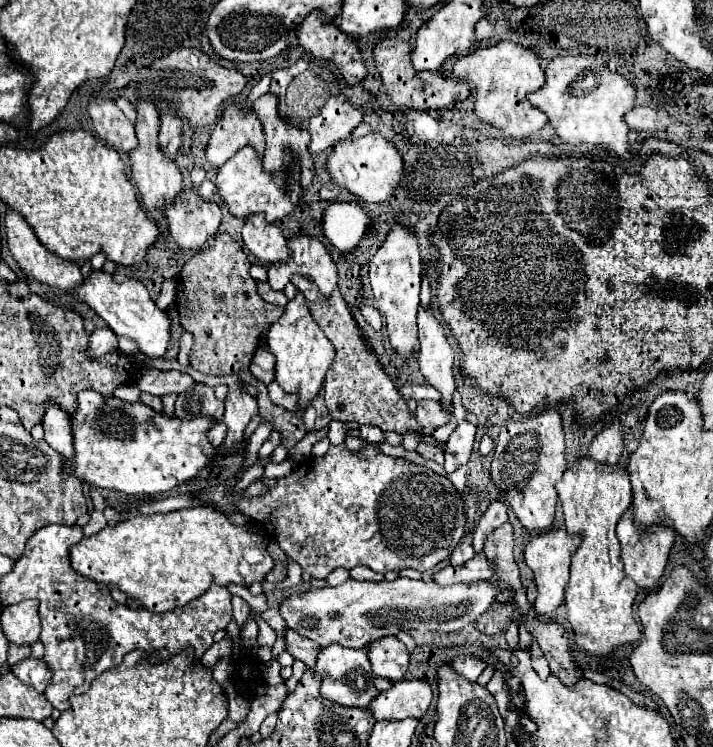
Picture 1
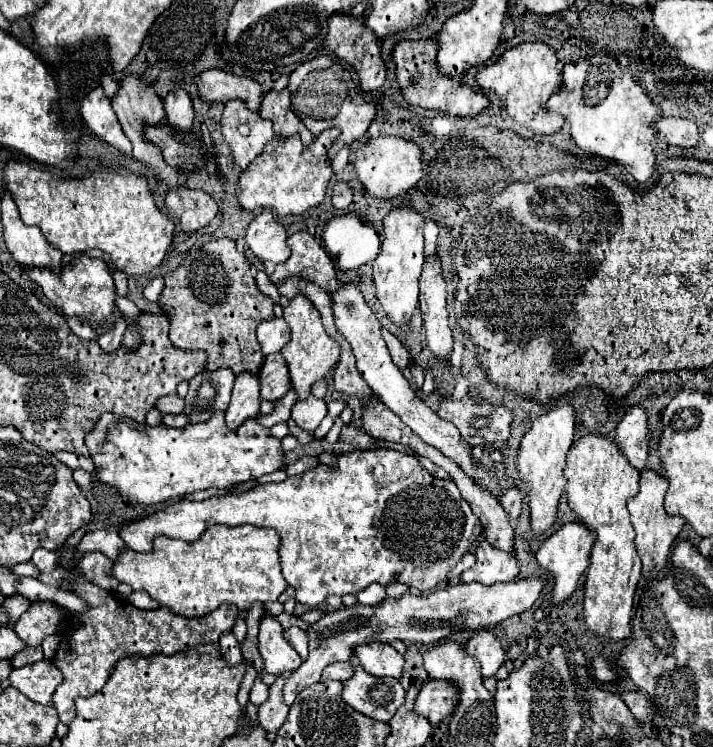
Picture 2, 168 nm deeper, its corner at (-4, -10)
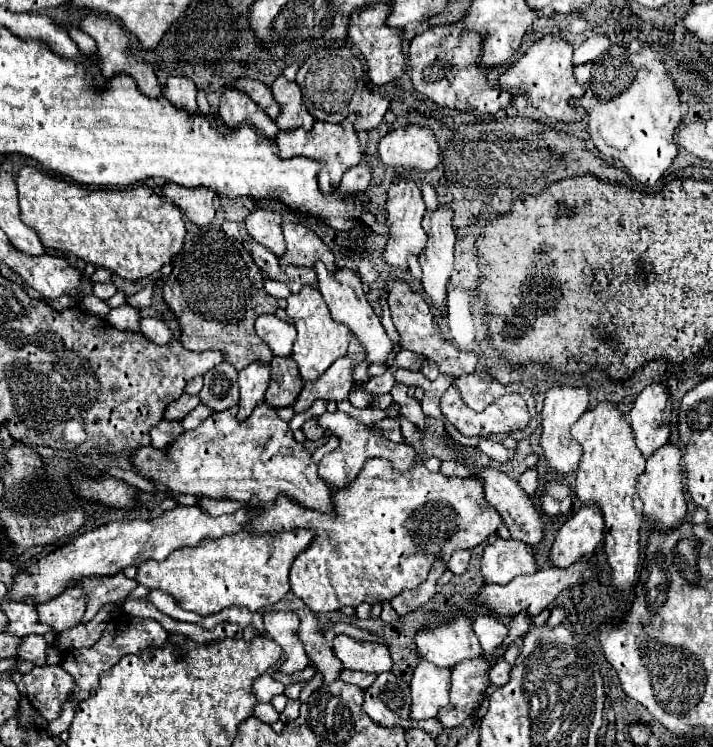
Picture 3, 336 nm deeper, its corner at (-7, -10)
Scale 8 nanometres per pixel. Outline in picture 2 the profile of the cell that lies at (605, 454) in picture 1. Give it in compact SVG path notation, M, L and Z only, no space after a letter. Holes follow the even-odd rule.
M632 407L626 417L618 423L614 437L620 453L636 469L646 465L648 457L648 419L642 407Z

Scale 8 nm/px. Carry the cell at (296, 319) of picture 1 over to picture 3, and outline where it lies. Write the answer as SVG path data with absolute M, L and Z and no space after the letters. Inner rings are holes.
M303 287L295 295L291 293L287 297L287 315L295 321L295 327L297 327L297 339L293 345L293 359L299 365L299 373L305 381L317 379L319 375L325 373L325 369L335 359L347 355L349 331L347 331L347 327L343 327L341 323L335 323L331 319L329 307L315 287Z

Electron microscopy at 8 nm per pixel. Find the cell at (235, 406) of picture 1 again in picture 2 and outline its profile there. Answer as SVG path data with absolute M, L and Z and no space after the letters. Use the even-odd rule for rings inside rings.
M240 373L234 381L232 401L226 409L226 425L238 429L246 419L258 417L260 407L260 383L256 375Z

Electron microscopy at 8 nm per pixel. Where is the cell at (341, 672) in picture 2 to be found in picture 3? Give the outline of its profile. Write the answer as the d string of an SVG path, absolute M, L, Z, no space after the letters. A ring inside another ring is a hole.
M343 669L343 673L341 673L341 681L351 683L351 685L357 685L357 687L361 687L361 689L371 687L371 683L373 683L375 679L377 679L377 675L367 675L367 673L363 673L363 671L347 671L347 669Z

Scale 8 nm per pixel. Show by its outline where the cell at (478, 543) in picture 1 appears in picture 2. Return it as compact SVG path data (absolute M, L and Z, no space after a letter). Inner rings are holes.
M508 489L508 491L500 497L500 505L502 505L502 509L510 515L510 521L512 521L512 523L516 523L518 515L520 515L520 509L522 509L520 503L522 503L522 495L520 495L518 489Z

